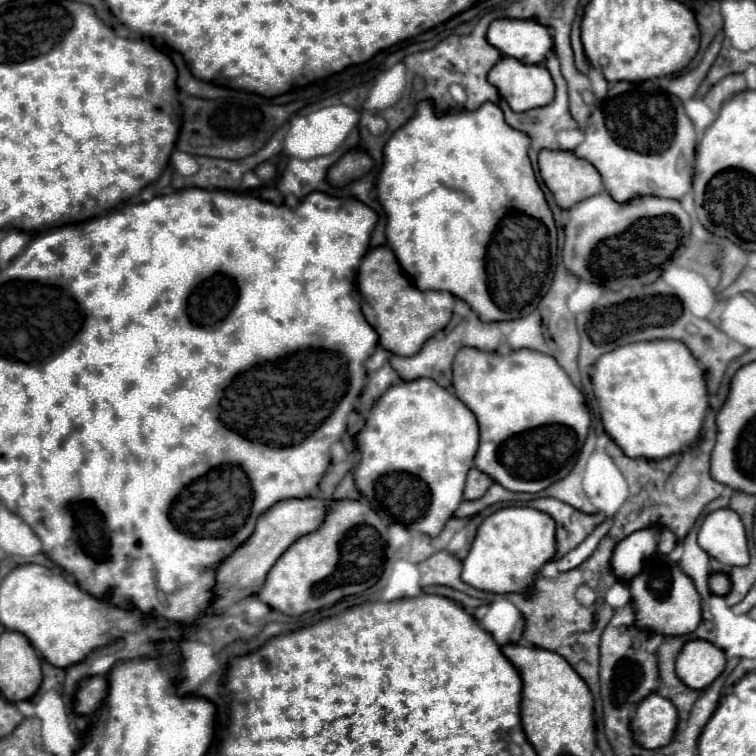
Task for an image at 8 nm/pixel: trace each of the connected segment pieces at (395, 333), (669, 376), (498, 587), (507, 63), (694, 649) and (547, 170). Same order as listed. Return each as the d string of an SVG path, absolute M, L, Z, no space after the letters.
M390 247L370 249L358 269L358 291L362 297L362 315L378 333L378 345L394 355L416 355L436 331L444 329L452 317L456 297L446 291L418 291L402 275L402 269Z
M640 341L604 353L592 375L606 433L626 457L664 459L694 443L708 409L704 371L680 341Z
M504 507L492 513L478 527L476 539L464 557L462 581L492 593L522 593L530 597L526 589L534 585L538 569L542 569L552 557L554 549L554 521L548 513L538 513L530 507Z
M502 57L490 69L488 81L514 113L544 107L554 99L554 83L544 65L524 65L512 57Z
M706 639L688 641L676 661L676 675L692 689L704 689L710 685L726 665L722 649Z
M540 151L538 169L544 185L562 209L570 209L578 201L604 191L602 177L594 165L578 159L572 151Z

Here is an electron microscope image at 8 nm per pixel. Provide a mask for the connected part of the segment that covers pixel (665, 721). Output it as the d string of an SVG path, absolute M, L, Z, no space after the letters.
M650 693L640 701L636 715L630 721L630 731L634 733L636 745L644 749L660 749L674 739L676 725L676 707L668 699Z

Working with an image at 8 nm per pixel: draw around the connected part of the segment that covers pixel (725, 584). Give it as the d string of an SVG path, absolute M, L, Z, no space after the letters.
M712 573L710 575L710 591L716 595L726 595L730 591L730 579L726 573Z

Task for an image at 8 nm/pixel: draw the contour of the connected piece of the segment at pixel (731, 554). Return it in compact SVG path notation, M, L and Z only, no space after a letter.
M732 509L712 511L698 533L698 545L726 565L748 565L748 541L744 525Z

